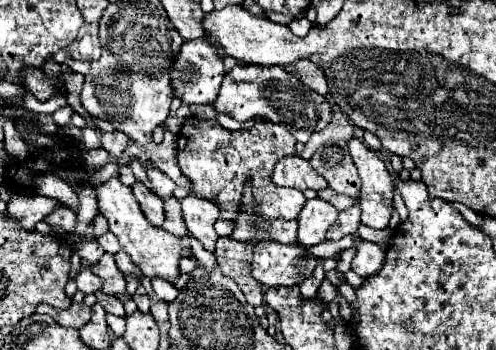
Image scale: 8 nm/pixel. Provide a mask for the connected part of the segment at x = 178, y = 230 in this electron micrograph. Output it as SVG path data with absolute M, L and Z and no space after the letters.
M169 197L169 201L165 201L165 223L163 229L173 233L179 239L187 239L189 231L185 227L185 221L181 217L181 205L177 203L175 197Z

